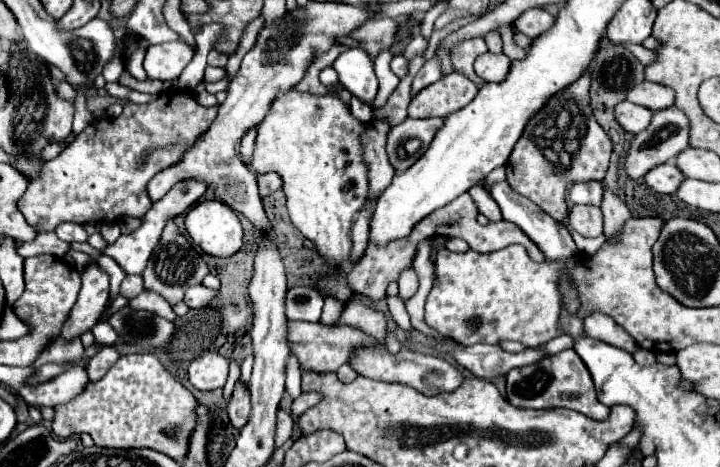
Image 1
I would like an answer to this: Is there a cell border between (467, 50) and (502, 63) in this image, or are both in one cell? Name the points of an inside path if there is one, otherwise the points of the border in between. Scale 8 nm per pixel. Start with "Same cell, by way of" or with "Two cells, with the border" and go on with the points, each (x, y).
Two cells, with the border (487, 82), (484, 81), (481, 77), (478, 77), (478, 75), (476, 75), (474, 63), (480, 55), (483, 55), (484, 53), (488, 52)

